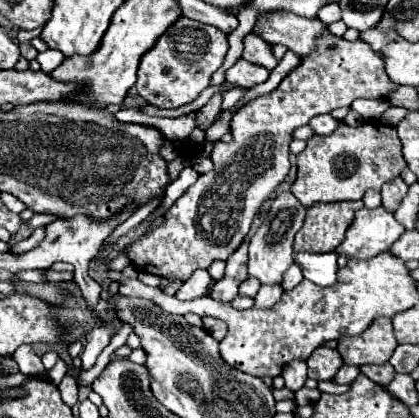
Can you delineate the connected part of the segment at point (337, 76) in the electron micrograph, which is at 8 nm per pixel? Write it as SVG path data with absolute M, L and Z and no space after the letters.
M325 27L321 35L315 39L315 49L305 55L281 83L275 91L261 95L253 99L249 105L241 107L233 119L231 119L231 135L233 143L213 143L213 171L199 175L195 185L191 185L181 199L167 211L167 221L163 227L155 229L147 237L137 239L133 245L129 245L125 251L129 253L133 265L139 271L153 273L159 277L177 277L181 281L189 279L189 275L201 267L207 269L215 259L227 259L245 239L249 233L249 227L259 213L261 205L271 197L275 187L287 177L289 173L289 143L291 143L291 133L293 129L307 125L311 117L331 113L331 109L337 107L349 107L355 99L389 99L389 95L397 89L399 85L385 75L385 63L381 55L377 55L363 39L347 41L343 37L337 37L329 33Z

